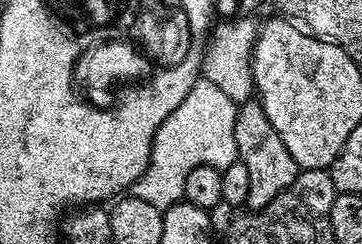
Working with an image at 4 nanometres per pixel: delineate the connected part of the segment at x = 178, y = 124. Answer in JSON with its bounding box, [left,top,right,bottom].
[131,77,238,211]

